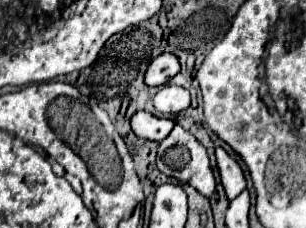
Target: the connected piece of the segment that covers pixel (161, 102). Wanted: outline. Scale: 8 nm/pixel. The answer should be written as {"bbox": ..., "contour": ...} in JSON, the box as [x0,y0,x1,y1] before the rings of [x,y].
{"bbox":[153,84,189,114],"contour":[[[165,84],[153,96],[155,110],[161,114],[179,114],[189,108],[189,92],[175,84]]]}

